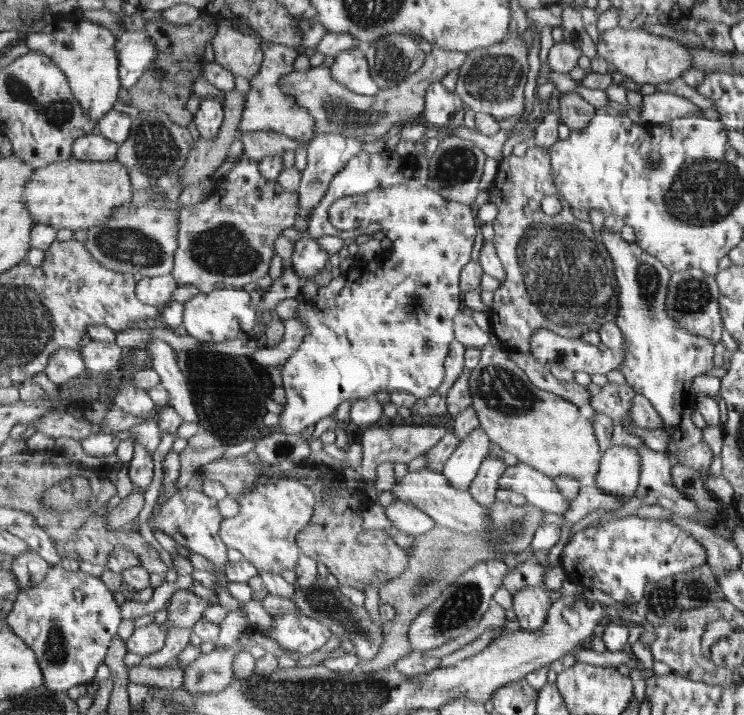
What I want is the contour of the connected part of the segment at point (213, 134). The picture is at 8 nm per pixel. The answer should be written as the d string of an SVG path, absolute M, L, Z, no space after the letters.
M202 95L201 108L194 115L194 124L201 138L216 140L219 137L219 130L221 130L223 122L225 122L221 98Z

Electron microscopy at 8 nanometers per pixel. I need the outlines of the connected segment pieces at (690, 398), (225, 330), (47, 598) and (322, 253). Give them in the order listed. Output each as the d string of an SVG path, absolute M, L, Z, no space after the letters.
M605 224L600 234L613 259L617 284L620 287L616 323L625 337L625 362L619 370L623 373L625 382L638 394L647 396L653 402L655 410L661 414L665 422L663 429L671 437L667 452L677 456L679 463L698 470L703 477L709 476L709 468L713 464L713 450L705 442L702 428L697 428L693 422L693 412L698 404L693 382L699 375L717 367L713 362L715 344L705 336L691 334L673 316L669 316L667 293L672 270L639 243L623 240L620 233L607 229Z
M228 287L210 294L200 293L183 303L183 325L185 331L206 342L227 342L237 340L242 334L250 334L257 326L257 305L253 304L249 292Z
M61 565L51 566L45 580L35 588L19 590L13 602L12 610L5 615L5 620L13 631L36 652L44 672L44 684L54 691L67 691L73 686L86 685L93 682L101 664L106 664L106 658L116 639L119 624L123 622L121 604L115 602L113 591L100 576L91 573L67 572Z
M307 234L295 242L292 265L303 282L306 282L325 268L330 255L317 239Z

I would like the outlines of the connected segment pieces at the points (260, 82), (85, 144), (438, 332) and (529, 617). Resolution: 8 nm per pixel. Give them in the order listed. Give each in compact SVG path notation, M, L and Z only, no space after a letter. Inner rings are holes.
M262 41L265 61L262 65L262 72L249 81L250 90L247 94L244 118L241 119L239 135L241 132L255 132L255 130L279 131L290 138L301 141L305 144L313 141L317 132L317 122L305 106L297 102L297 98L281 91L281 78L292 72L293 62L303 51L291 49L288 45L279 45L269 41Z
M101 133L78 139L73 148L73 159L85 161L118 161L120 144L108 140Z
M415 177L405 181L405 183L399 183L393 187L386 189L378 189L368 192L367 194L351 195L337 202L331 204L329 208L329 219L339 230L343 230L346 234L354 229L371 226L371 224L379 224L382 227L382 232L387 238L393 240L393 251L390 252L389 258L377 263L377 268L367 267L366 271L355 271L350 269L344 274L344 285L340 289L338 296L334 299L323 300L320 298L309 298L305 294L300 294L296 297L299 302L298 316L299 320L303 324L307 324L307 335L303 344L299 346L299 350L287 360L282 369L284 390L286 393L287 401L283 406L284 410L281 412L279 424L276 429L287 434L301 434L305 431L305 428L309 428L311 424L315 425L319 420L331 416L337 406L341 406L343 402L349 400L354 403L359 398L373 397L377 392L395 392L395 390L405 390L413 394L417 399L427 398L427 396L437 395L438 388L444 383L446 375L446 362L449 356L449 352L452 347L452 343L456 339L456 317L459 315L459 308L463 304L461 300L461 272L465 268L466 264L469 264L473 260L471 254L473 254L473 248L475 248L475 238L479 234L477 230L478 220L476 218L475 210L472 210L473 205L461 204L461 202L455 202L453 200L447 200L441 193L433 190L428 184L423 184L419 180L415 180Z
M524 586L512 599L520 629L531 633L541 631L552 606L547 589L543 586Z

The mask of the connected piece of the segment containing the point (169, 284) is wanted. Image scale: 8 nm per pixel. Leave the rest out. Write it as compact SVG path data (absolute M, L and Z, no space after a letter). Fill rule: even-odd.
M173 274L142 277L137 284L136 296L151 310L164 308L173 300L173 294L178 286Z

